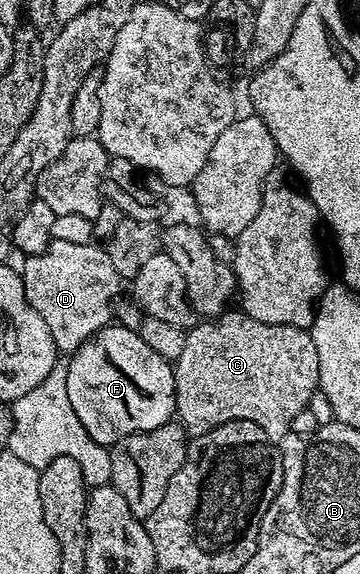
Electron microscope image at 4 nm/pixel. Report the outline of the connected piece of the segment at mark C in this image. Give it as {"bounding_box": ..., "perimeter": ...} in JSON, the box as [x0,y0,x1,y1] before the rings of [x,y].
{"bounding_box":[173,310,319,438],"perimeter":[[[228,310],[218,318],[207,318],[186,329],[187,337],[181,358],[173,361],[175,369],[175,410],[178,423],[194,438],[230,420],[248,420],[272,438],[282,438],[292,431],[295,419],[317,396],[319,363],[317,346],[306,328],[277,326],[257,322],[242,310]]]}

